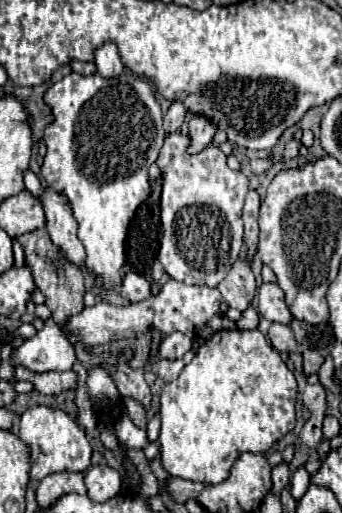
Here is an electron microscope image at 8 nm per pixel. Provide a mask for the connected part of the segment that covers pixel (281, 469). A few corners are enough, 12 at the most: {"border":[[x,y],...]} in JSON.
{"border":[[289,464],[273,468],[273,494],[289,484]]}

